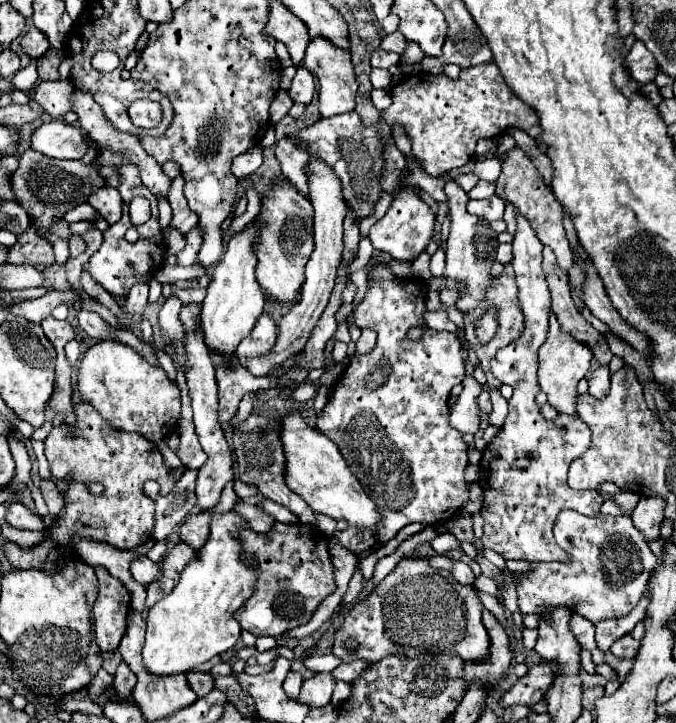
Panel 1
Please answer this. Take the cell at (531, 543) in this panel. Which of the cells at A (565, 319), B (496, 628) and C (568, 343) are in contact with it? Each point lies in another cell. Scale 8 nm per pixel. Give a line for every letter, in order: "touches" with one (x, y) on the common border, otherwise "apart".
A: touches (545, 280)
B: apart
C: touches (537, 353)

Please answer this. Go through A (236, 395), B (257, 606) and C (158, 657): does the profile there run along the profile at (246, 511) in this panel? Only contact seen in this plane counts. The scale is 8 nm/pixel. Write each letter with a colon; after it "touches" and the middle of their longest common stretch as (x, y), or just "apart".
A: apart
B: touches (261, 532)
C: touches (242, 518)

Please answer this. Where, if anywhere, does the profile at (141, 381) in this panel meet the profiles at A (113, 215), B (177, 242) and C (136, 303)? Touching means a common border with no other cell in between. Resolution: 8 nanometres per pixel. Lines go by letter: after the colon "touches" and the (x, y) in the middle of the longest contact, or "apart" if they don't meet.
A: apart
B: apart
C: apart

